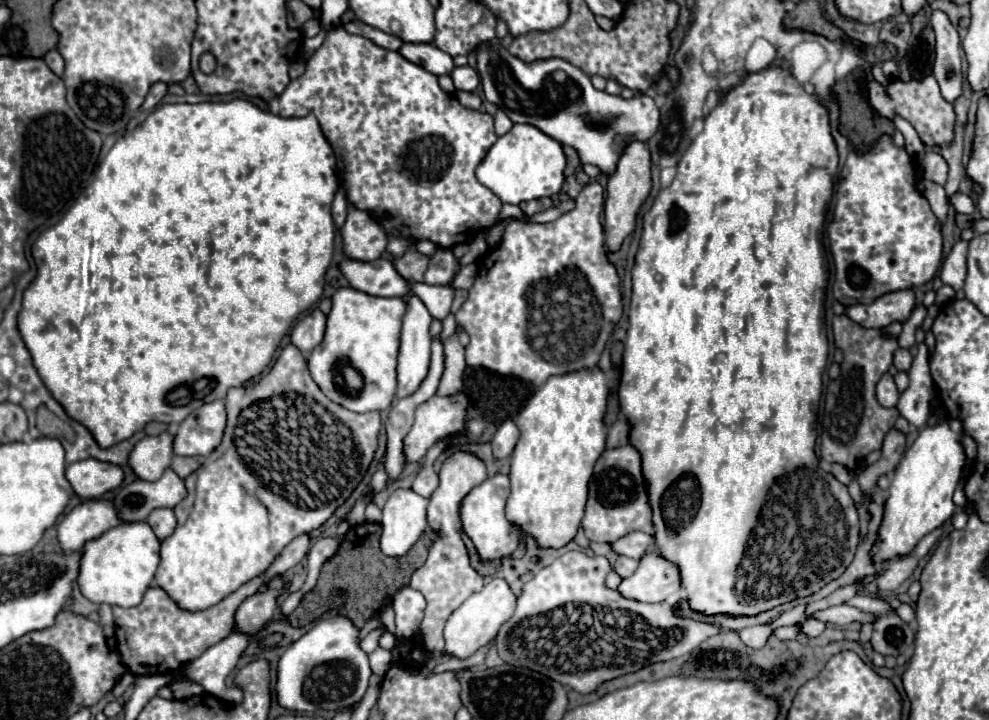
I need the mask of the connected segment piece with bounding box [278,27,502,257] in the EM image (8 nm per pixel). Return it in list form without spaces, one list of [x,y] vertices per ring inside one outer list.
[[[334,27],[322,47],[308,59],[308,65],[306,65],[306,73],[294,81],[290,81],[290,85],[286,87],[286,91],[280,95],[280,115],[282,117],[306,117],[308,113],[314,113],[318,123],[320,123],[320,129],[326,137],[326,141],[330,143],[330,147],[334,149],[334,155],[336,155],[336,165],[338,165],[338,175],[340,175],[340,183],[342,187],[346,187],[346,195],[348,199],[358,207],[358,209],[364,209],[368,213],[372,213],[380,225],[390,231],[392,227],[396,227],[400,233],[402,233],[402,239],[392,239],[390,237],[390,243],[388,243],[388,251],[394,255],[394,257],[400,257],[410,245],[414,245],[418,239],[430,239],[434,241],[438,247],[444,247],[444,249],[450,249],[458,243],[470,243],[474,239],[476,233],[480,233],[484,227],[490,227],[492,223],[496,223],[496,217],[500,217],[500,209],[502,209],[502,203],[500,199],[488,189],[484,187],[476,177],[474,177],[474,171],[478,167],[478,163],[484,159],[486,151],[494,145],[494,141],[498,139],[496,133],[494,133],[494,119],[490,113],[482,113],[482,111],[474,111],[474,109],[468,109],[468,107],[462,107],[456,97],[448,95],[446,91],[442,91],[442,87],[438,85],[438,77],[428,73],[426,69],[422,69],[420,65],[414,65],[410,61],[406,61],[402,55],[398,55],[396,51],[386,51],[382,47],[376,47],[372,41],[360,37],[360,35],[350,35],[346,33],[342,27]]]

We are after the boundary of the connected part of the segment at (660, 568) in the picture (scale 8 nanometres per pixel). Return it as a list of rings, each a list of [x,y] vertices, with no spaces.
[[[650,547],[646,553],[644,553],[644,559],[640,559],[638,563],[638,569],[634,571],[634,575],[622,579],[622,583],[618,585],[618,591],[620,595],[624,595],[626,599],[636,599],[636,601],[642,601],[642,603],[667,603],[678,606],[674,607],[674,613],[679,617],[688,617],[694,620],[699,620],[708,623],[710,617],[694,613],[688,607],[686,601],[681,601],[680,598],[686,597],[686,591],[684,591],[680,579],[678,579],[678,571],[672,563],[668,563],[666,559],[658,557],[658,553],[654,551],[654,547]]]

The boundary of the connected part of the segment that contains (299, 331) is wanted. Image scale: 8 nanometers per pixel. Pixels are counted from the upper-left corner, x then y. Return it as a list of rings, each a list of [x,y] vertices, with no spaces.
[[[316,307],[312,313],[308,313],[294,325],[290,339],[304,355],[308,355],[324,339],[324,327],[326,327],[326,315]]]

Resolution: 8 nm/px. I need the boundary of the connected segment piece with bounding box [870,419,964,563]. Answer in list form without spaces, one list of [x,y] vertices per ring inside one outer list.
[[[944,421],[920,431],[914,445],[902,457],[884,501],[884,517],[878,529],[878,539],[870,549],[872,563],[884,563],[908,555],[922,537],[942,527],[956,511],[952,493],[960,481],[964,467],[964,449],[960,443],[960,421]]]

